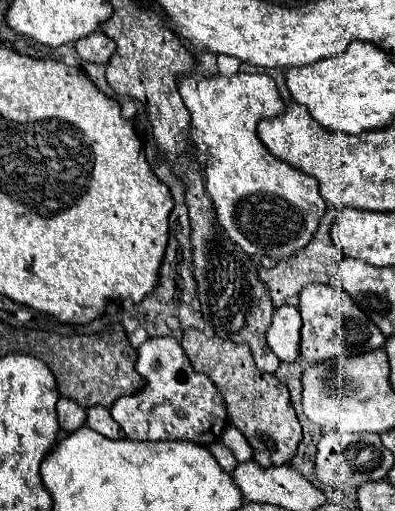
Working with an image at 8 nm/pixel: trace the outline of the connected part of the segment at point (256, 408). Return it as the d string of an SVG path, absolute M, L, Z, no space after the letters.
M185 329L183 331L183 341L181 341L191 365L195 371L199 373L207 373L211 377L211 381L215 383L215 387L221 391L225 403L227 403L227 409L229 409L229 421L247 437L249 445L255 449L255 461L259 465L265 465L265 467L273 467L273 465L283 465L283 463L289 463L295 453L297 453L297 445L301 441L301 425L295 417L295 411L291 407L291 401L289 401L289 391L287 387L271 373L265 373L261 369L257 369L253 357L251 357L251 351L249 351L249 345L247 343L231 343L231 341L225 341L225 339L219 339L219 337L205 337L199 329Z

